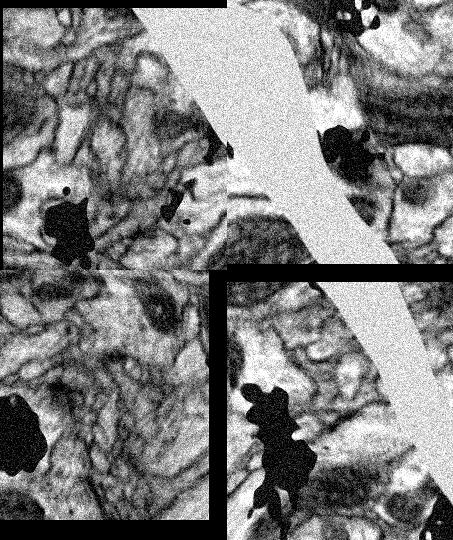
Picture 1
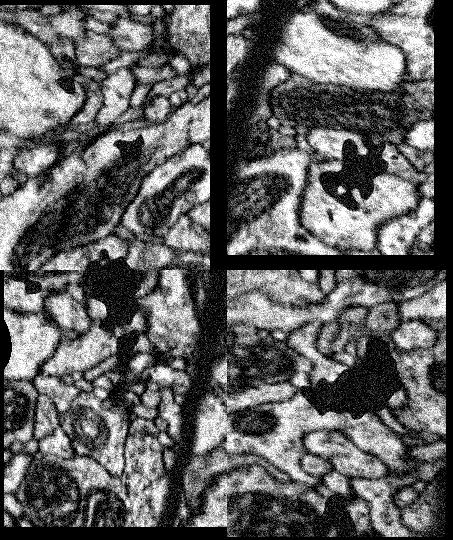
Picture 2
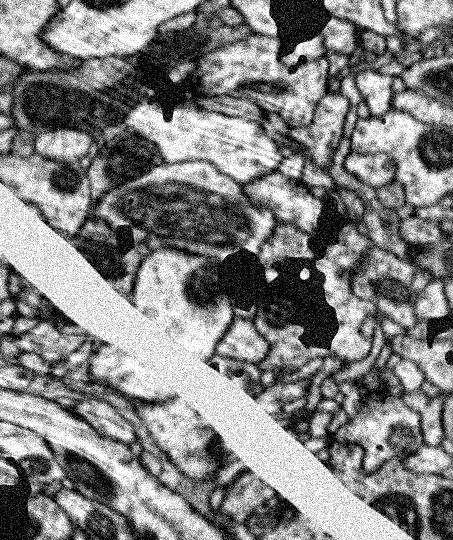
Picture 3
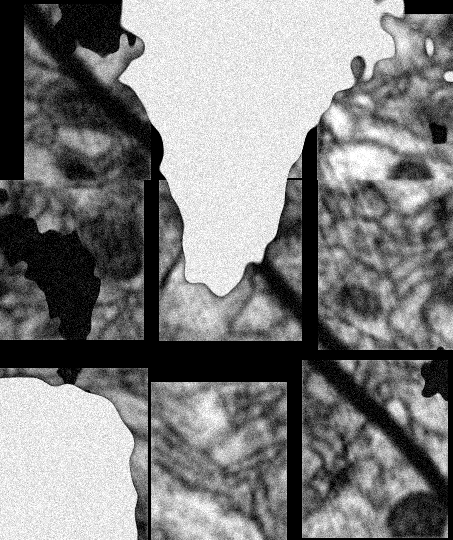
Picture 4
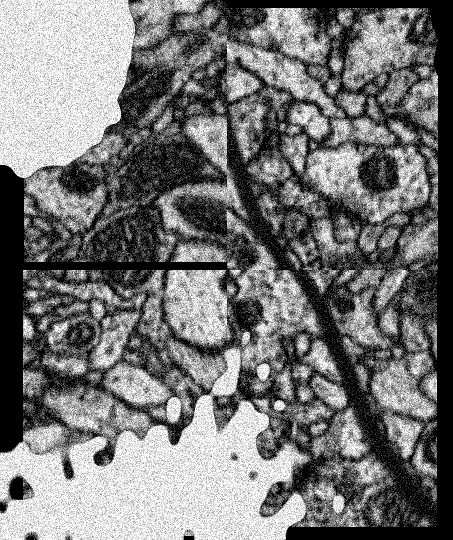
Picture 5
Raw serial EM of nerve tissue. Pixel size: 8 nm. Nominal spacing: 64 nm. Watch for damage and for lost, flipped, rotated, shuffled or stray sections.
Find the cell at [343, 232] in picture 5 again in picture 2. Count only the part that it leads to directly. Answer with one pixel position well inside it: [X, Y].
[314, 465]

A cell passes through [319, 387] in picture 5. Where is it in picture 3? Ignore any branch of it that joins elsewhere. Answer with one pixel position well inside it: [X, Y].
[352, 402]

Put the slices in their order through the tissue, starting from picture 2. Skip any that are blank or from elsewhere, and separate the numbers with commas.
2, 1, 3, 4, 5

